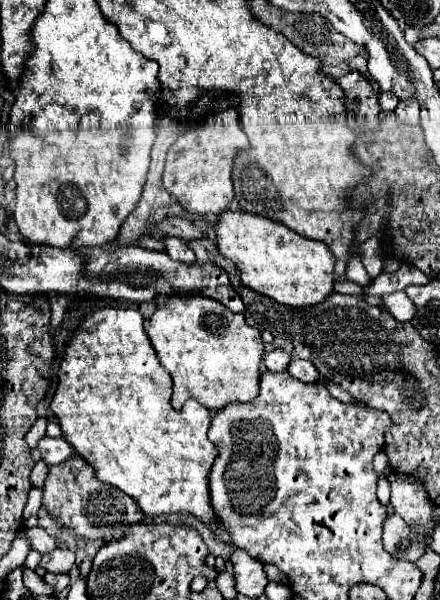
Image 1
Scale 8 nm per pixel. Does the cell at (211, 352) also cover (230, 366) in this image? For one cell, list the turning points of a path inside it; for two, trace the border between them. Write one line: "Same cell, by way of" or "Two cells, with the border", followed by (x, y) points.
Same cell, by way of (221, 358)

